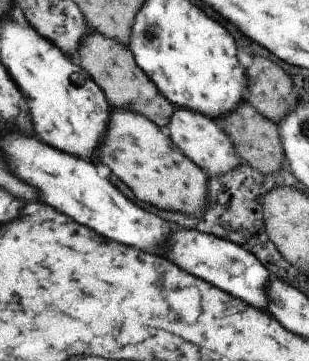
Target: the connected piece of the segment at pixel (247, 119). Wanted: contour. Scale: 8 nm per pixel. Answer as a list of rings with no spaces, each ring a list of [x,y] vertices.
[[[247,101],[240,104],[230,114],[221,116],[215,121],[231,137],[243,163],[250,165],[263,174],[275,174],[282,170],[282,160],[285,159],[285,151],[276,122],[265,118],[260,112],[256,112],[254,107]]]

